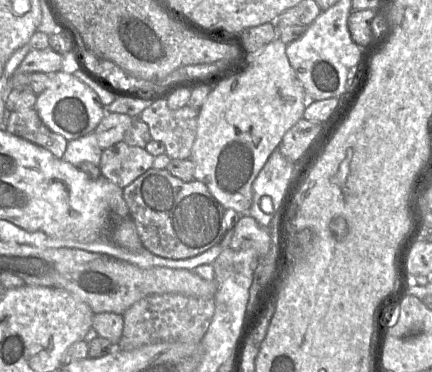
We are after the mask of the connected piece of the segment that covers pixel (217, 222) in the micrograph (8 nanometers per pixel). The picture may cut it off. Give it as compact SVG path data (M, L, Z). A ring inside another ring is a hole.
M150 168L123 188L123 198L142 244L153 254L187 259L219 244L225 234L224 206L198 180L185 182L167 169Z

